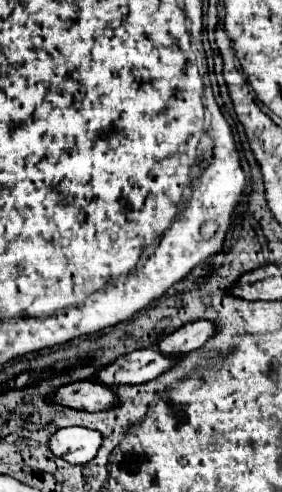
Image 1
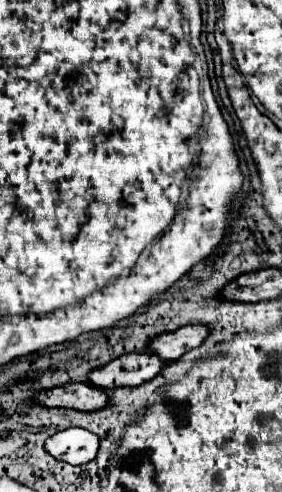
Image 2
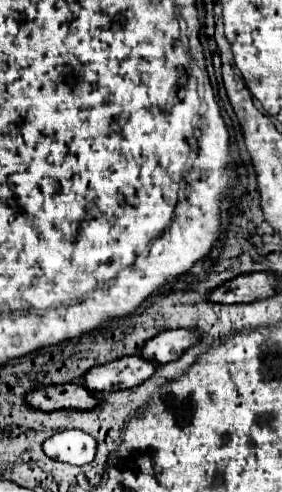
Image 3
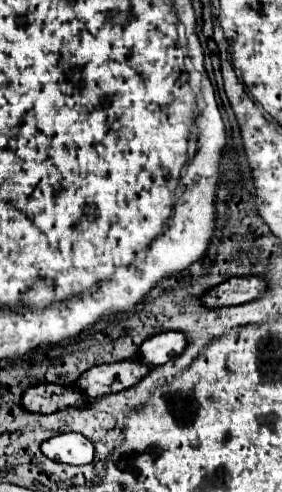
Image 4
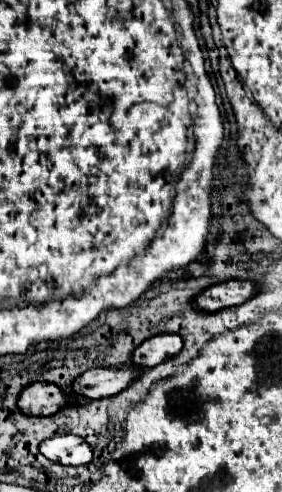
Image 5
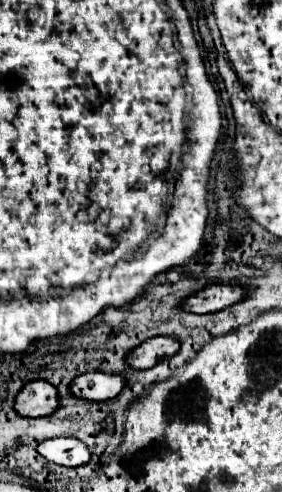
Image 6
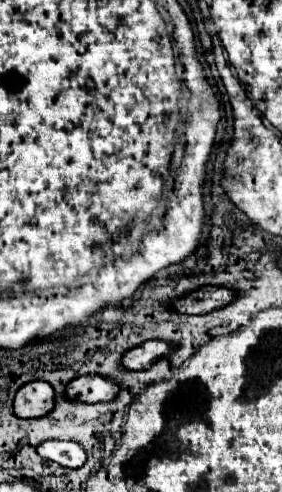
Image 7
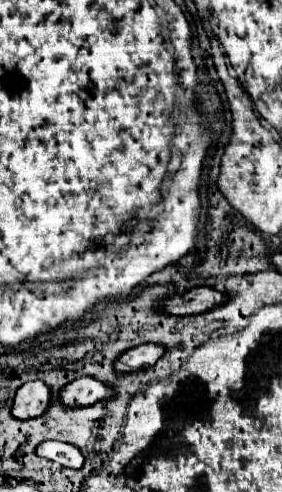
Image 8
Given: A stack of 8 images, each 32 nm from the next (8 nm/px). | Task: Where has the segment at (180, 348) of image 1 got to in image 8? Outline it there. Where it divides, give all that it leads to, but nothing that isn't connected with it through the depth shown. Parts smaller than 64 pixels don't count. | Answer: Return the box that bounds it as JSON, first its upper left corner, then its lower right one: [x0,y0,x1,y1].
[114,344,164,374]

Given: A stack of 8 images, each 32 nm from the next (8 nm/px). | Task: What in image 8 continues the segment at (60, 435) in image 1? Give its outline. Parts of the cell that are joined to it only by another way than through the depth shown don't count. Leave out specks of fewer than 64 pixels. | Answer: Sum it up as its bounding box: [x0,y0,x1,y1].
[36,442,84,468]

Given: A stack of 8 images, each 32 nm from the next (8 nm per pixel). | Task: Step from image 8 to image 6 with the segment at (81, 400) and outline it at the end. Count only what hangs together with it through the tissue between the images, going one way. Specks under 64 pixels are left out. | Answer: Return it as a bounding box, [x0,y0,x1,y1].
[70,372,122,402]

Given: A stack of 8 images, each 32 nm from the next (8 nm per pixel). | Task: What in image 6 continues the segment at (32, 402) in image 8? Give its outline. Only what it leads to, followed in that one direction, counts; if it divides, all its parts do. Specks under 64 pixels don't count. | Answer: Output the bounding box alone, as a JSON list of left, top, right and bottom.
[14,380,58,418]

